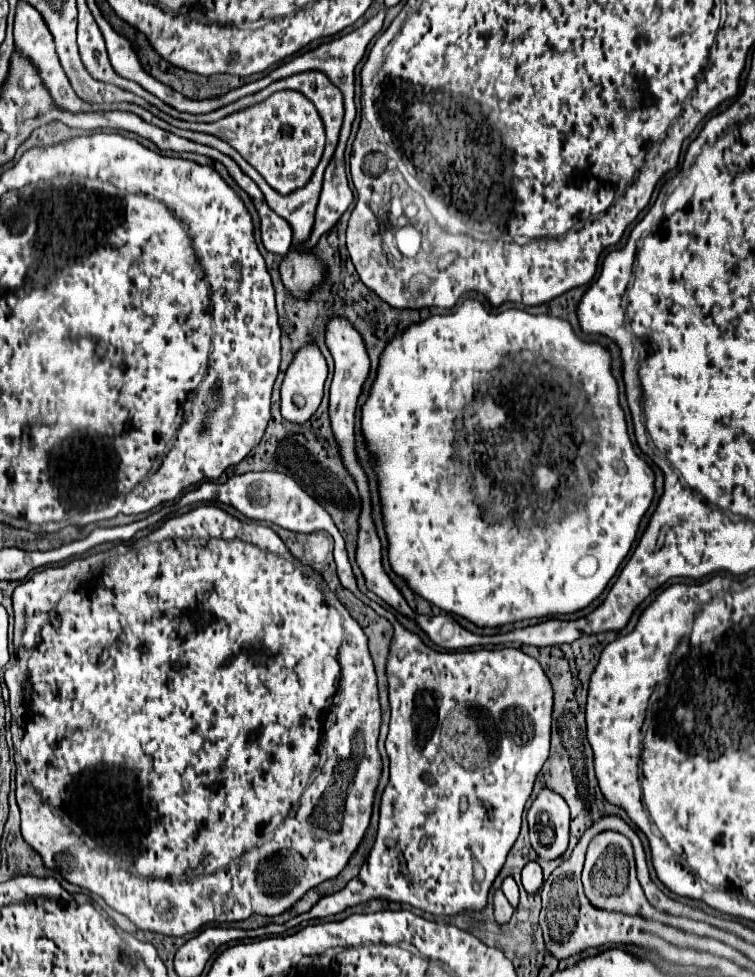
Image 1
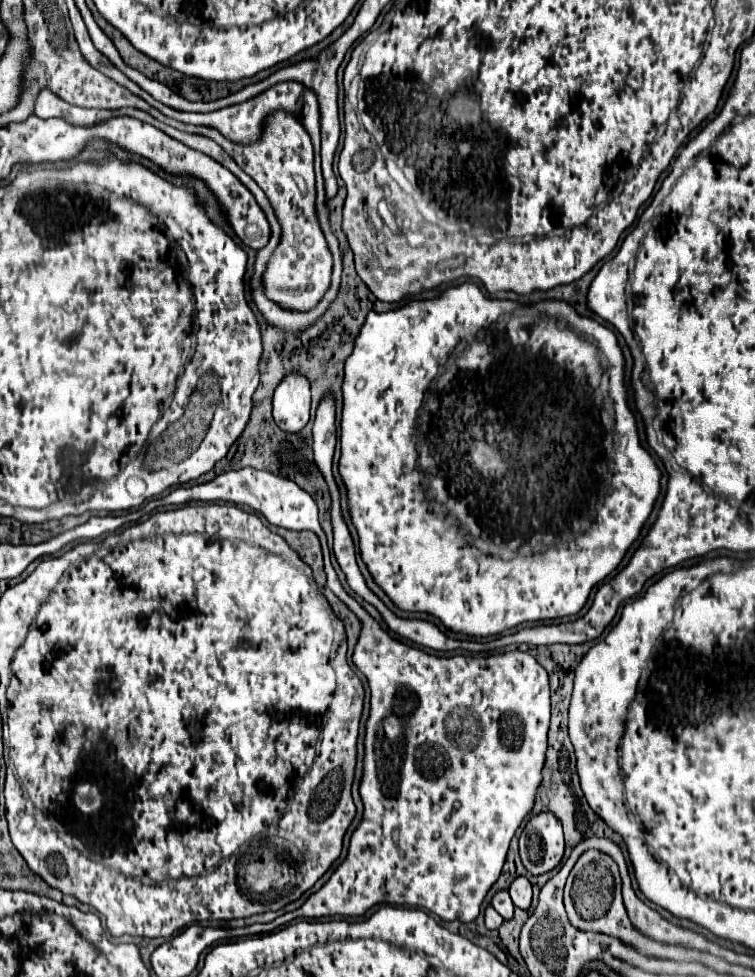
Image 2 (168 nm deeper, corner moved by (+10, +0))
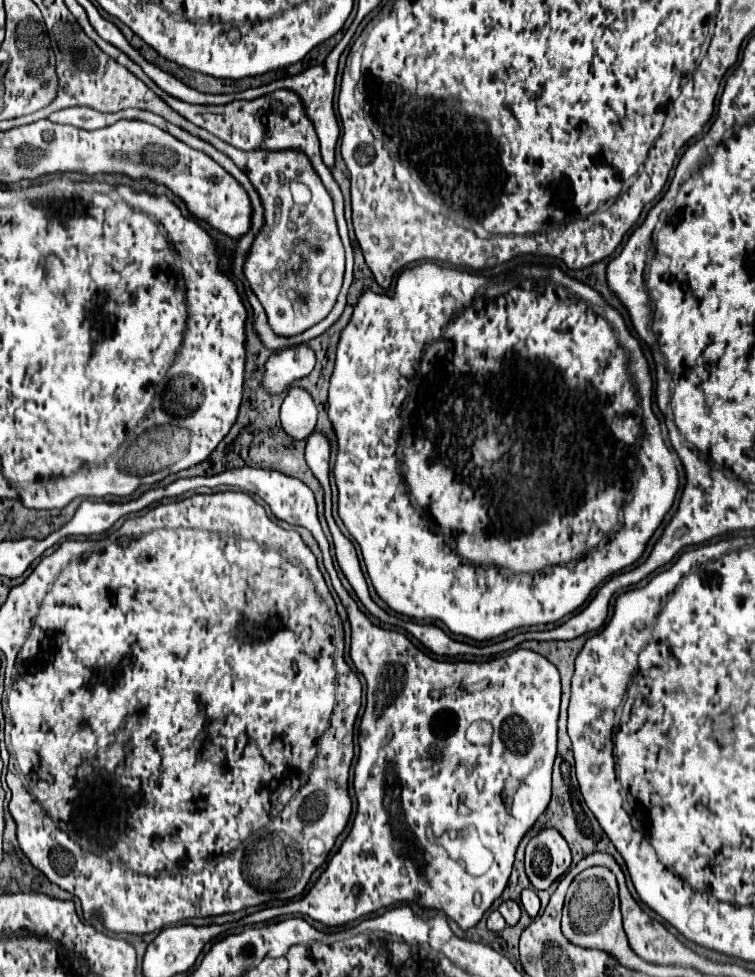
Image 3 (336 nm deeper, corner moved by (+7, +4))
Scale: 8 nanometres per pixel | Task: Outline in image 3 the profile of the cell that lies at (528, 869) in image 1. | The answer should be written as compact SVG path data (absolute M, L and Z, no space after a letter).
M525 888L525 890L521 892L521 904L523 904L523 908L527 910L527 914L529 914L531 918L537 916L537 912L539 912L539 898L537 898L535 890Z

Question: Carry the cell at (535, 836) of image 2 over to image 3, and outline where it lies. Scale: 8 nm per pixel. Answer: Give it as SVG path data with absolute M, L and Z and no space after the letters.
M543 828L525 848L525 872L535 890L549 888L571 866L571 852L555 828Z

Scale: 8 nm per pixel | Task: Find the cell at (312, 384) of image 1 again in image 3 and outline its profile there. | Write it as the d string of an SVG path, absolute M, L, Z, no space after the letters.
M293 386L281 404L283 430L295 440L303 440L309 438L309 434L313 432L315 422L317 422L317 406L311 394L301 386Z

